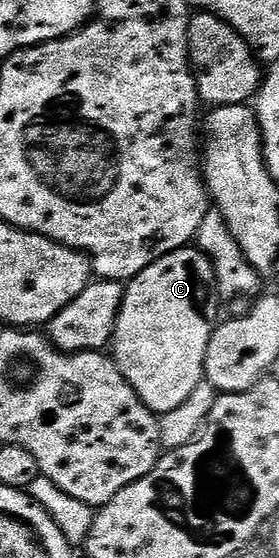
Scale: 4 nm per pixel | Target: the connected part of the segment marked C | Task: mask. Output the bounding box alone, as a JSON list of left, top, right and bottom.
[113,245,221,417]

